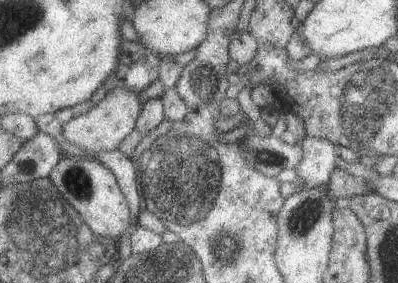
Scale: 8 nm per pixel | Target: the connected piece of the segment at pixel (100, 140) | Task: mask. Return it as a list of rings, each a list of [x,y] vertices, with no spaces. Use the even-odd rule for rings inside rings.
[[[117,87],[108,91],[103,99],[90,111],[75,117],[74,119],[63,118],[63,136],[79,148],[83,148],[89,154],[99,154],[99,152],[113,152],[121,146],[121,142],[136,130],[139,116],[143,112],[144,104],[139,98],[138,92],[132,89]]]

